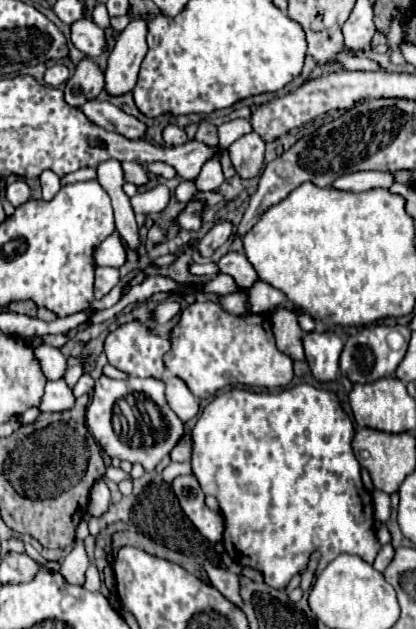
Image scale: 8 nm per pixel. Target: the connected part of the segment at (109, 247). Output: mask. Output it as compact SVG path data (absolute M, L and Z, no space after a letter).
M114 230L98 248L96 248L96 264L120 268L126 262L126 246L120 234Z

